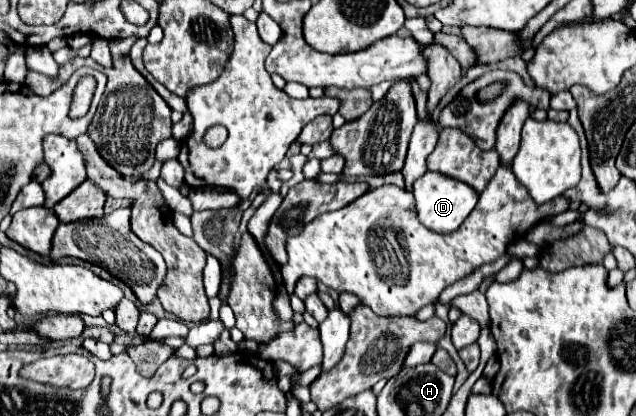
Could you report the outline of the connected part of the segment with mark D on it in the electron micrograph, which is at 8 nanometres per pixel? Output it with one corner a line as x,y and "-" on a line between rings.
428,171
414,183
414,199
416,199
416,213
422,225
426,225
436,233
454,233
474,209
478,193
472,191
472,187
468,187
466,183
460,183
458,179
448,179
448,175

